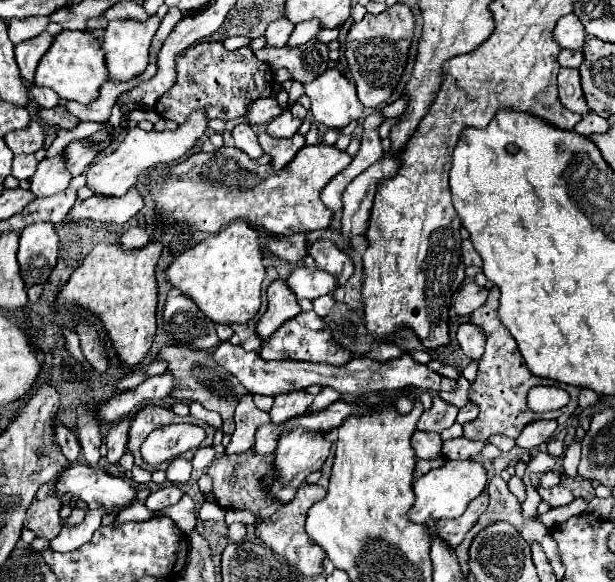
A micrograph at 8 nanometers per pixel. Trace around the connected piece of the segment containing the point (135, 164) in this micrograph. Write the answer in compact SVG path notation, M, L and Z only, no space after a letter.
M197 109L175 131L159 133L159 131L143 131L139 127L129 129L123 143L113 153L99 159L95 165L91 165L85 171L87 185L91 185L95 189L95 193L99 193L99 195L125 195L125 191L129 191L147 169L157 167L157 165L167 165L167 163L173 163L173 161L185 157L187 151L203 137L203 133L207 131L207 125L209 125L207 111Z

